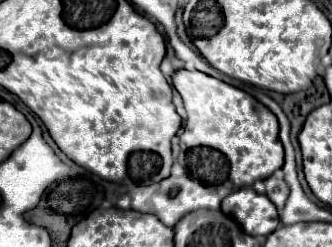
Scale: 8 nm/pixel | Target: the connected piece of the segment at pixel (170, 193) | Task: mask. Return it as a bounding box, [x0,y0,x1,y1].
[130,164,231,226]

